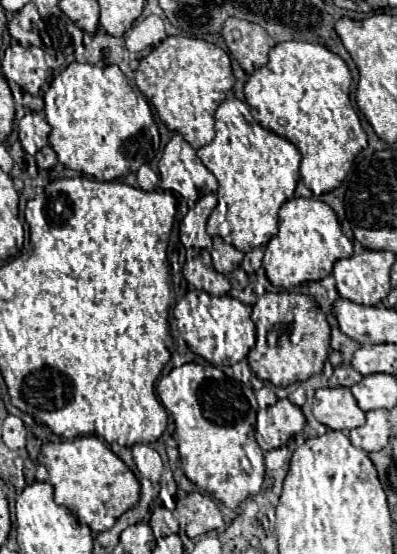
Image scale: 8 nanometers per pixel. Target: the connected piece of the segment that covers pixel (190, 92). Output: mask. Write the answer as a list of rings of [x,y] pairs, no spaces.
[[[173,35],[163,39],[141,59],[135,71],[135,83],[157,109],[159,119],[171,131],[181,133],[193,149],[201,149],[215,137],[213,113],[225,99],[225,93],[233,87],[235,77],[231,71],[231,59],[221,47],[203,39]]]

